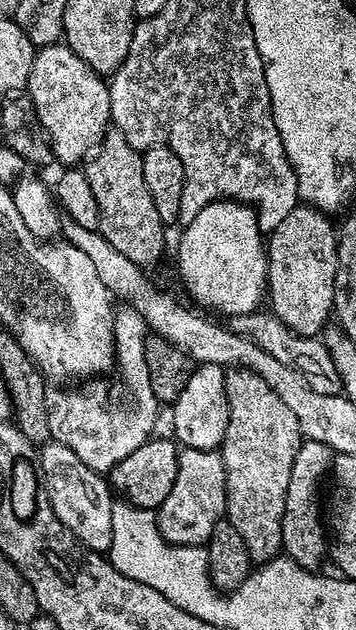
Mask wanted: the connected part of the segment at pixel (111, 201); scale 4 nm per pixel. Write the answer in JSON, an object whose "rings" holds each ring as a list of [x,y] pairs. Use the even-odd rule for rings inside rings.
{"rings":[[[108,128],[104,137],[99,140],[99,147],[86,158],[85,172],[89,187],[93,187],[93,196],[97,198],[97,207],[101,211],[98,231],[125,259],[133,259],[140,267],[155,265],[163,253],[163,232],[165,226],[153,199],[149,187],[145,187],[145,171],[141,171],[142,152],[134,149],[121,135],[117,128]]]}

